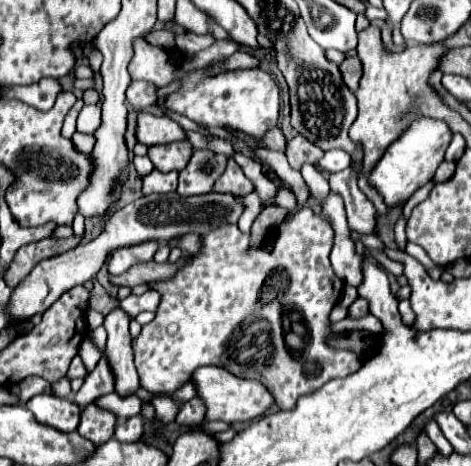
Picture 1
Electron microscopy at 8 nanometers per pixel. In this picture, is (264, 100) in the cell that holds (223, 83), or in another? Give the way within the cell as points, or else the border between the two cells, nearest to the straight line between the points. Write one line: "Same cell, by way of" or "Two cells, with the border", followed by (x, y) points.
Same cell, by way of (259, 87)

